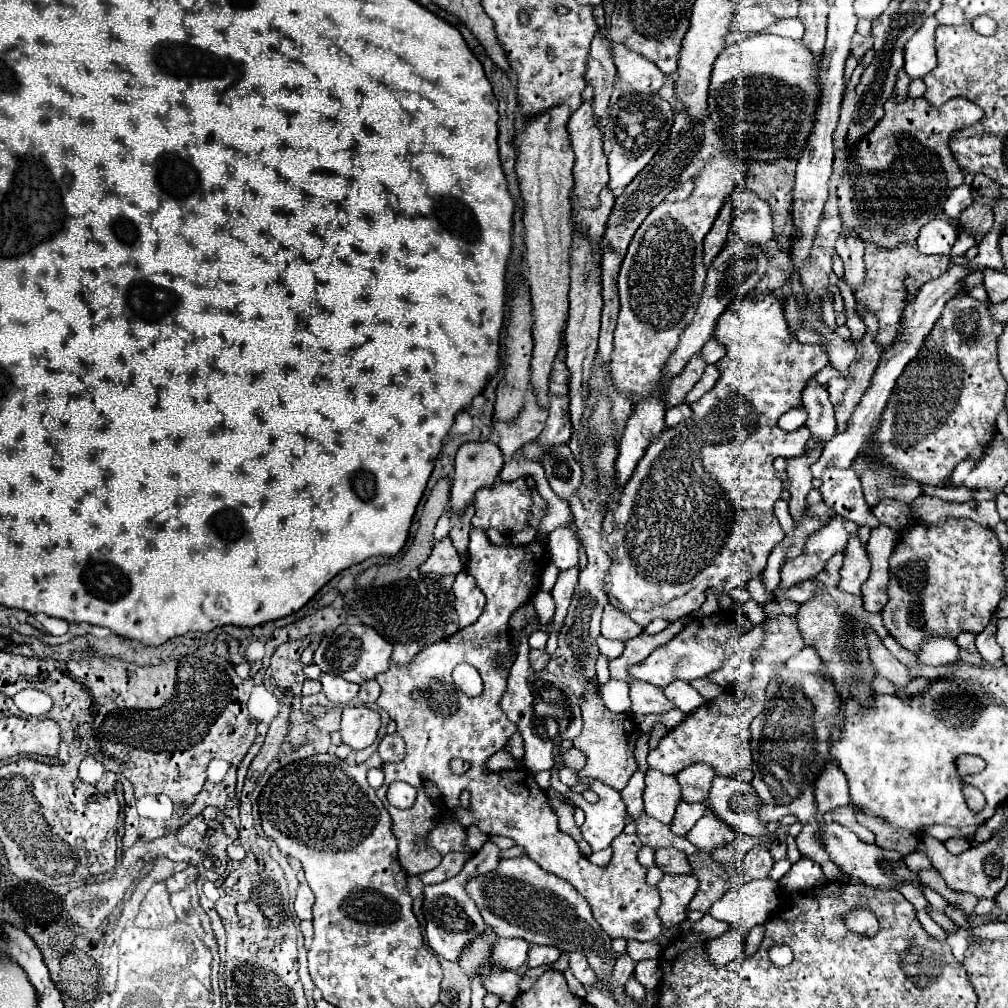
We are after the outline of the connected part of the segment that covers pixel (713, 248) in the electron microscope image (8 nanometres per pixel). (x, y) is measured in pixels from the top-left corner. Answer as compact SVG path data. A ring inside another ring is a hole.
M726 200L716 222L714 222L714 226L712 226L712 230L704 238L704 266L706 268L724 248L726 238L728 238L728 230L730 230L730 222L732 222L732 202Z

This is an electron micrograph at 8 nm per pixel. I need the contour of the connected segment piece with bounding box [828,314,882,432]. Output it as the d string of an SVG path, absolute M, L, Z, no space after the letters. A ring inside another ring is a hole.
M870 314L870 316L864 316L862 320L868 326L868 332L866 332L864 340L856 344L858 354L852 362L848 378L834 378L828 382L830 400L836 408L838 432L842 432L846 428L846 424L852 416L852 410L858 404L860 396L866 392L870 378L872 378L872 374L880 362L880 354L882 354L882 350L872 340L872 334L876 330L876 318Z

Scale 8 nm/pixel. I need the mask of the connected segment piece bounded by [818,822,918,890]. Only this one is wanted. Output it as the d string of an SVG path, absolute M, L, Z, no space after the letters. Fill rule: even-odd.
M828 822L820 828L820 844L822 848L828 852L830 860L846 874L852 874L852 876L858 876L860 880L864 880L864 884L870 884L872 888L882 888L882 890L890 890L890 888L896 888L898 882L904 882L904 880L914 880L918 878L916 872L910 872L904 864L904 858L902 854L898 852L890 852L890 850L884 850L876 844L866 844L862 842L854 832L850 832L848 828L836 824L836 822Z

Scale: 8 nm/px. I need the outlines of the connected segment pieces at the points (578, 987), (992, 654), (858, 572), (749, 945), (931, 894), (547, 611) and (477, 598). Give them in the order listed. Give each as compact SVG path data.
M567 969L565 971L565 978L567 980L567 983L569 985L570 991L579 998L582 998L584 1000L586 996L586 991L584 990L584 987L580 982L575 978L574 974L572 974L570 969Z
M988 626L976 638L976 650L990 664L994 664L994 662L998 662L1002 658L1002 648L998 646L998 642L996 642L994 636L996 636L996 626Z
M854 536L850 538L848 546L846 546L846 554L844 554L844 566L840 570L840 582L838 588L842 592L854 594L854 596L862 596L860 586L862 582L868 578L870 572L870 560L866 550L860 546L860 538Z
M756 925L750 931L750 934L746 938L745 952L752 954L756 952L763 940L764 928L763 925Z
M925 887L924 896L932 909L945 911L948 903L936 891L930 887Z
M539 590L532 598L532 603L540 622L546 628L555 612L555 602L550 593Z
M460 572L454 580L454 608L458 614L460 628L466 628L478 620L478 616L484 610L484 594L476 586L474 578L466 572Z

